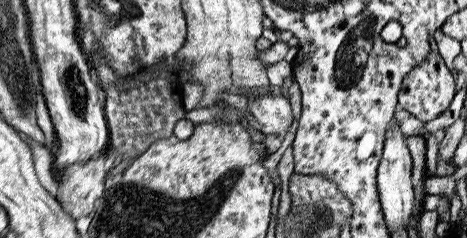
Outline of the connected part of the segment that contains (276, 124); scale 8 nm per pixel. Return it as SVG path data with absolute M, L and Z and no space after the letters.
M253 96L247 102L247 112L261 126L263 134L285 136L293 124L289 96Z

